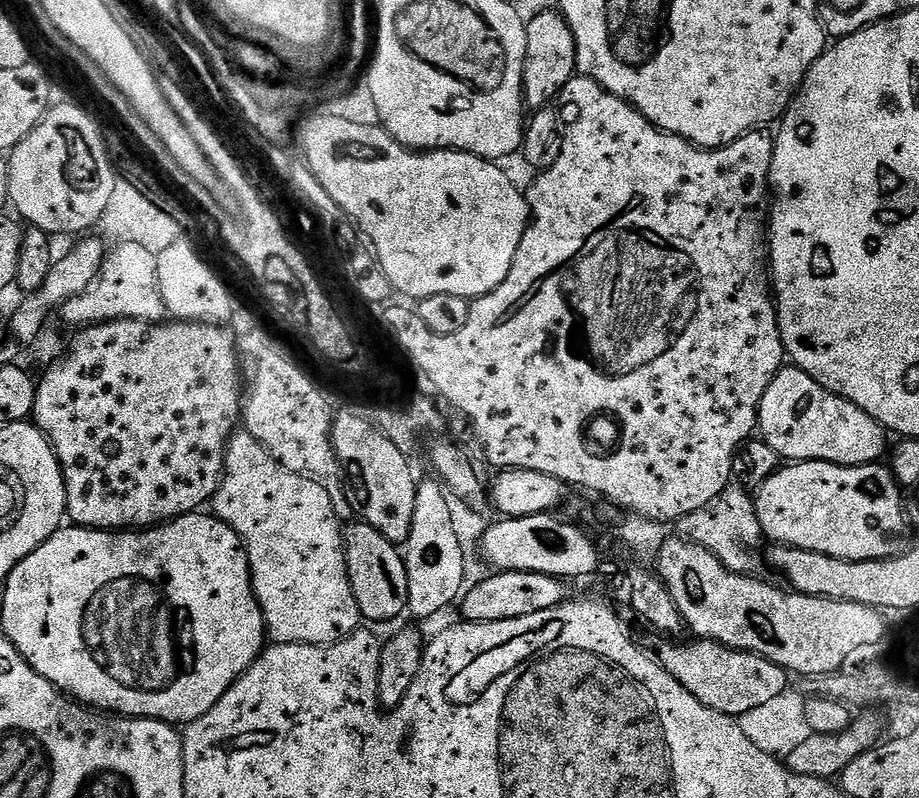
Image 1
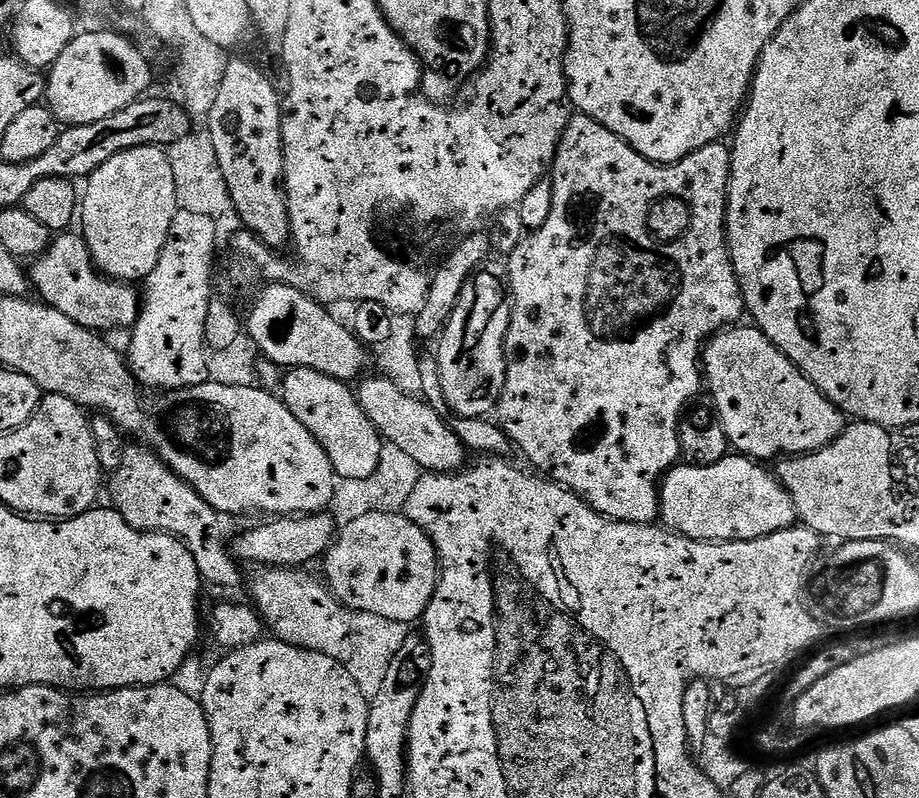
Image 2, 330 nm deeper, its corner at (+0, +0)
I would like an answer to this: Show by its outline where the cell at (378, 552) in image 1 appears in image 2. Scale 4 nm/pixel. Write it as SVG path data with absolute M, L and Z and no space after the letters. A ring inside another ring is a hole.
M327 511L313 512L303 516L281 516L269 519L268 524L260 524L249 532L241 534L237 540L233 539L230 544L230 551L241 565L264 564L265 569L269 568L295 568L303 569L304 564L311 560L319 561L324 553L328 551L333 540L336 539L338 524Z

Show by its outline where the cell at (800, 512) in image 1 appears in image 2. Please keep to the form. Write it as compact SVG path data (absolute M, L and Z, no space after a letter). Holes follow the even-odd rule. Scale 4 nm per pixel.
M730 454L722 462L714 462L714 466L702 466L701 468L693 464L677 463L675 468L671 468L671 470L664 475L664 479L660 485L659 519L662 521L663 527L675 532L678 536L689 536L691 540L710 540L713 542L723 542L726 540L757 540L763 536L774 534L778 530L786 530L787 528L793 527L798 520L794 502L790 498L790 494L787 490L780 485L775 475L773 475L769 469L767 472L764 468L767 467L765 467L763 463L739 454Z

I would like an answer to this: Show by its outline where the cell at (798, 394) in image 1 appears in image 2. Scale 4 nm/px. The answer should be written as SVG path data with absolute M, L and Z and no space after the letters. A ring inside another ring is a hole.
M733 326L722 332L717 332L707 341L702 353L702 376L706 388L712 391L711 403L714 411L720 417L722 430L726 430L729 445L739 455L749 457L757 462L775 461L777 458L790 456L805 456L808 452L817 452L830 442L834 442L844 433L846 417L839 408L828 401L811 384L782 350L766 334L762 334L755 326Z

